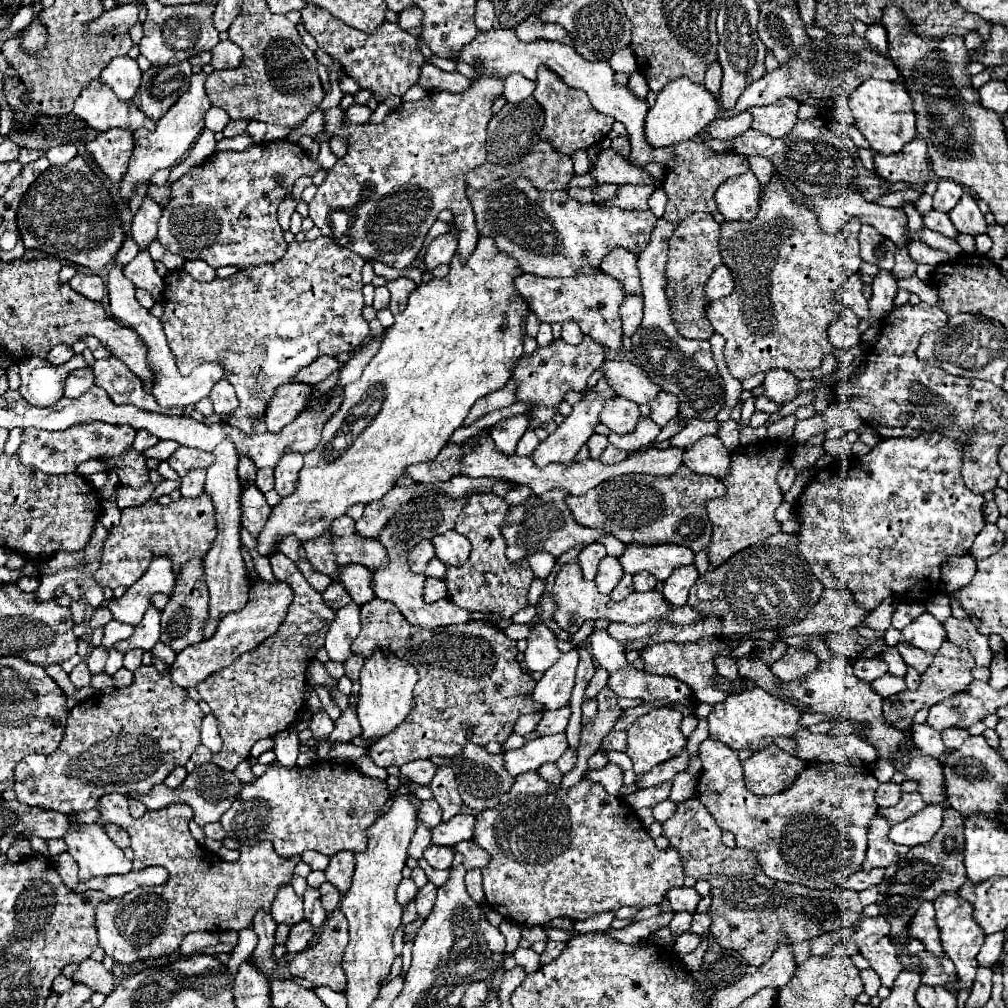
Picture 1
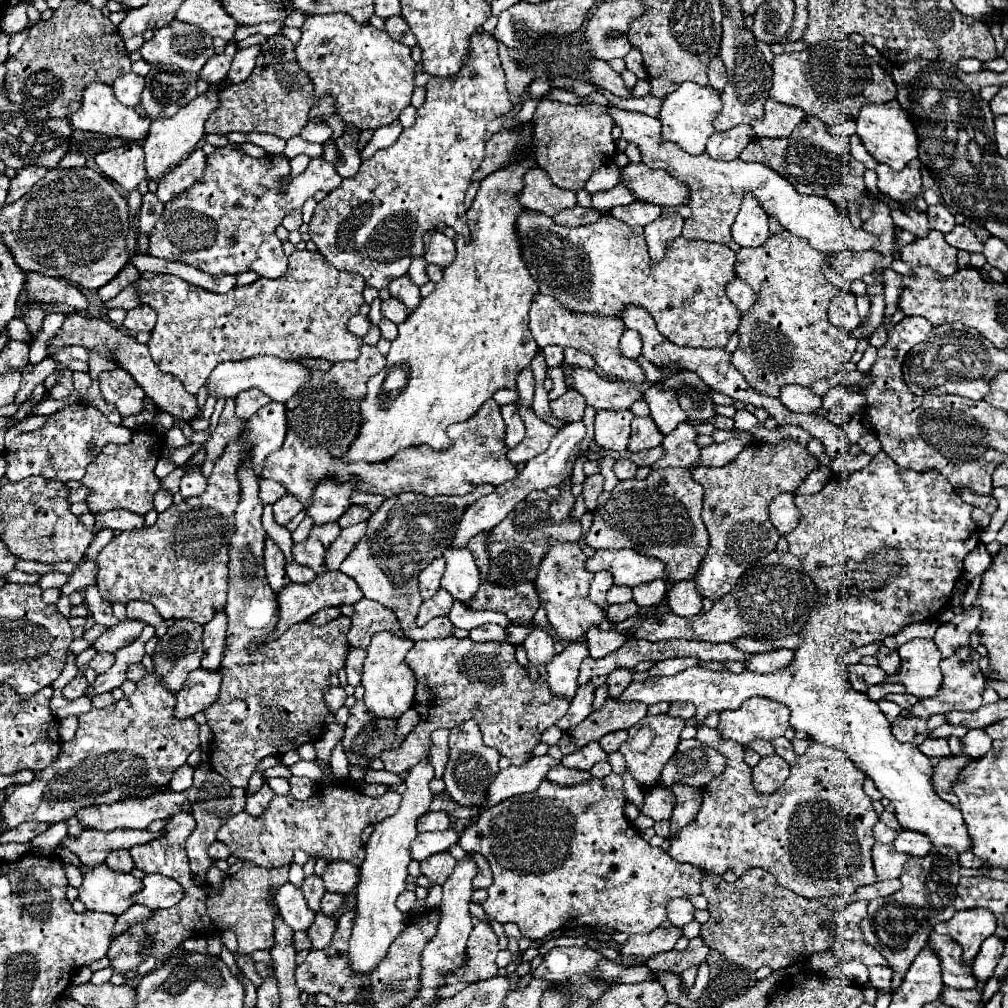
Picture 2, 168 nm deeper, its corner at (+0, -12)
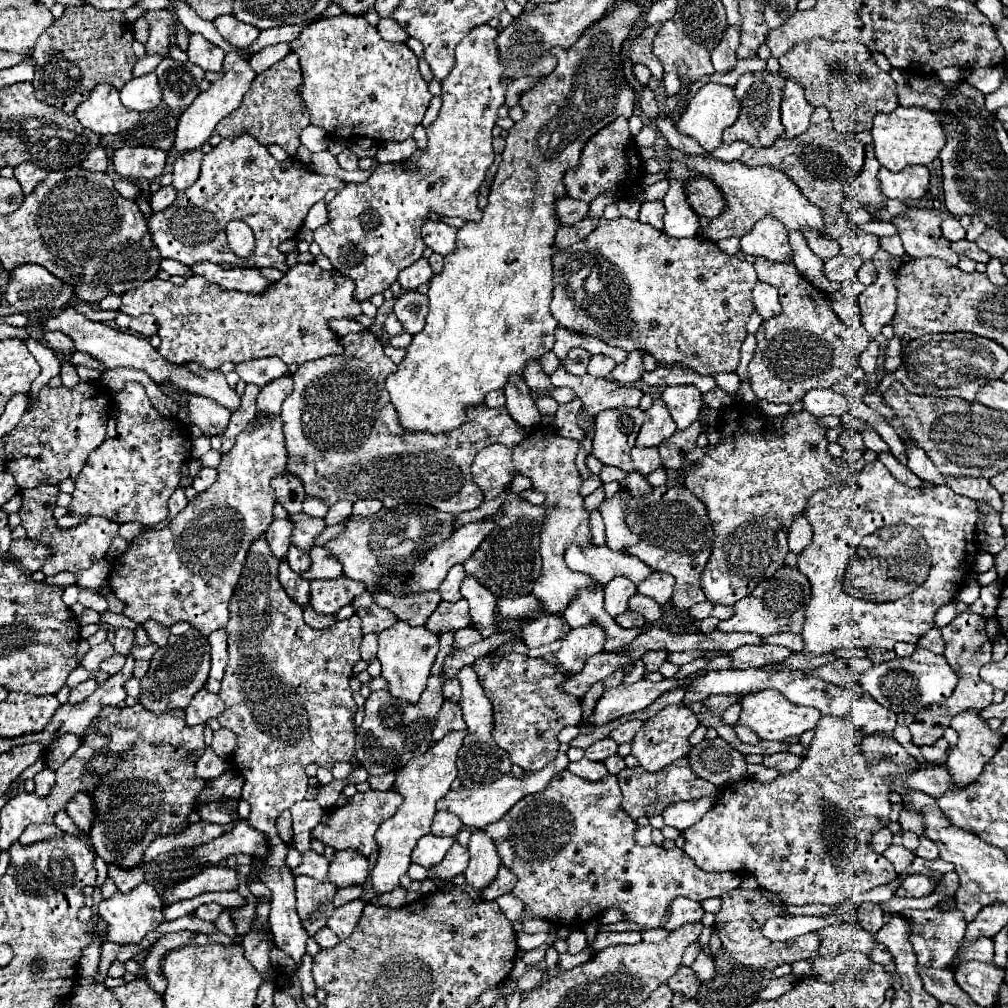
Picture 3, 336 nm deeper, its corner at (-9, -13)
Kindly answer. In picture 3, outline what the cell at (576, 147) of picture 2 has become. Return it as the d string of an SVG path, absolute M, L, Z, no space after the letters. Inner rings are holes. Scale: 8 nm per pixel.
M624 116L616 118L610 126L600 130L592 140L588 140L582 156L580 156L580 166L570 170L564 176L564 184L568 188L568 196L584 202L592 202L600 194L616 192L616 198L630 198L634 188L640 186L644 172L642 172L642 158L640 158L640 148L636 146L630 130L628 130L628 120Z

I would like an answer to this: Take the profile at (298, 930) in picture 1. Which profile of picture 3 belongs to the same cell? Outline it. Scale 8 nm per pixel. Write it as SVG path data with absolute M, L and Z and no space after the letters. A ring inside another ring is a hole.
M354 900L350 904L344 904L344 906L336 908L334 916L328 920L328 926L338 934L340 940L346 940L354 932L354 926L362 916L364 906L366 906L364 900Z

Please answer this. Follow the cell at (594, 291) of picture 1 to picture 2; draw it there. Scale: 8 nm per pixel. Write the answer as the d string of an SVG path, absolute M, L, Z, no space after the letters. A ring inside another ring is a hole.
M537 293L533 297L531 311L529 311L529 327L531 327L533 339L537 341L537 345L541 349L547 345L575 347L583 353L589 353L595 359L597 367L609 377L615 377L621 381L631 381L631 383L643 383L645 381L645 375L643 375L641 367L637 365L637 361L627 361L627 357L623 357L619 353L619 337L625 329L625 325L619 317L571 313L571 311L563 309L563 305L559 305L559 301L555 301L555 297Z

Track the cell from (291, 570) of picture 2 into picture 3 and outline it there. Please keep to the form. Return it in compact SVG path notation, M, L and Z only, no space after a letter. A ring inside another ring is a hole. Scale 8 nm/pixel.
M290 546L288 556L286 556L286 562L298 574L304 574L310 568L310 556L304 554L304 550L296 550L296 546Z

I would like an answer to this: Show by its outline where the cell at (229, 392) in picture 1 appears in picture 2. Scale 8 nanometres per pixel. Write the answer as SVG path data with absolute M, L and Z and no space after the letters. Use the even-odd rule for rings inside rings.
M249 389L249 391L243 391L235 397L235 415L239 419L249 419L251 415L255 415L265 403L269 403L271 399L261 393L259 389Z

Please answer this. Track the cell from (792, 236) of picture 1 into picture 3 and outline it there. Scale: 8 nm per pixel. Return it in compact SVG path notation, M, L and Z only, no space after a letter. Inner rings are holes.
M756 258L754 262L756 274L760 282L772 284L780 292L780 304L782 304L782 314L770 320L764 320L762 326L756 332L756 354L748 366L750 370L750 380L752 380L752 390L760 400L774 402L774 404L794 404L796 400L804 398L804 394L812 388L832 388L832 384L840 382L846 374L850 374L854 368L860 366L858 356L866 350L868 346L868 332L860 328L848 328L840 322L840 318L830 310L826 304L824 294L814 288L810 282L802 280L794 264L778 264L770 262L764 258Z

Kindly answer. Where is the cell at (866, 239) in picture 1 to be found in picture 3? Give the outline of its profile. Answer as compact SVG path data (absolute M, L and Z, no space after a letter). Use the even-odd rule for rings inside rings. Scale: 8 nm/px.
M838 254L832 260L824 262L824 276L832 282L842 284L844 280L856 280L860 266L862 266L862 260L858 256L846 258L844 254Z

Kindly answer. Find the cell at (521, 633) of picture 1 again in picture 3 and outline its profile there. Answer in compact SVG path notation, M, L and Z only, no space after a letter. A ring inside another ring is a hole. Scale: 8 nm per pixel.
M474 628L454 630L454 644L452 644L452 648L466 648L466 646L470 646L474 642L480 642L480 640L482 640L482 636Z

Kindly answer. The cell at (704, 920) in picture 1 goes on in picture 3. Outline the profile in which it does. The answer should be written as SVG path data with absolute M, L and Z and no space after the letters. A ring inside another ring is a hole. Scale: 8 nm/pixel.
M680 966L680 970L670 978L668 986L674 990L674 994L688 998L696 998L698 996L698 978L694 976L694 972L686 966Z

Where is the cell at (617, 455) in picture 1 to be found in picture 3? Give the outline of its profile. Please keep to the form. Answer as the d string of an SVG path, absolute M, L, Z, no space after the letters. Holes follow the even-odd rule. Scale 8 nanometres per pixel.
M634 446L632 448L632 462L634 462L636 470L644 476L650 474L652 470L664 468L664 464L660 462L658 448L638 448L638 446Z

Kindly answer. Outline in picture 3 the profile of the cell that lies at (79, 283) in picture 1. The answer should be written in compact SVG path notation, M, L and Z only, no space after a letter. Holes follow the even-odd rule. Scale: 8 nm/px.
M22 264L10 272L6 302L24 316L60 310L74 298L72 286L60 282L38 264Z

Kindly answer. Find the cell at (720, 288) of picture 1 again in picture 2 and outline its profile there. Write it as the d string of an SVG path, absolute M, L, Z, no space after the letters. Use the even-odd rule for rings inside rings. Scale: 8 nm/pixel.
M735 277L733 281L727 283L727 289L725 289L729 301L739 309L739 311L747 311L753 301L755 301L755 293L749 289L749 285L745 281L741 281L739 277Z

